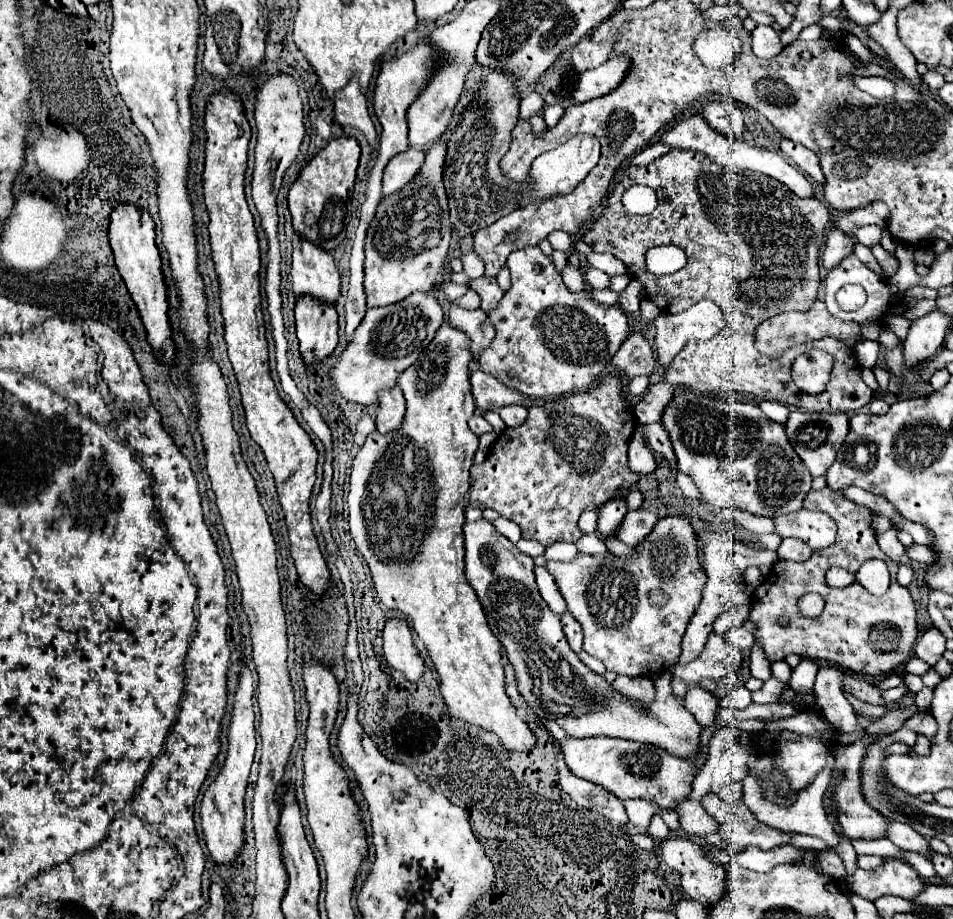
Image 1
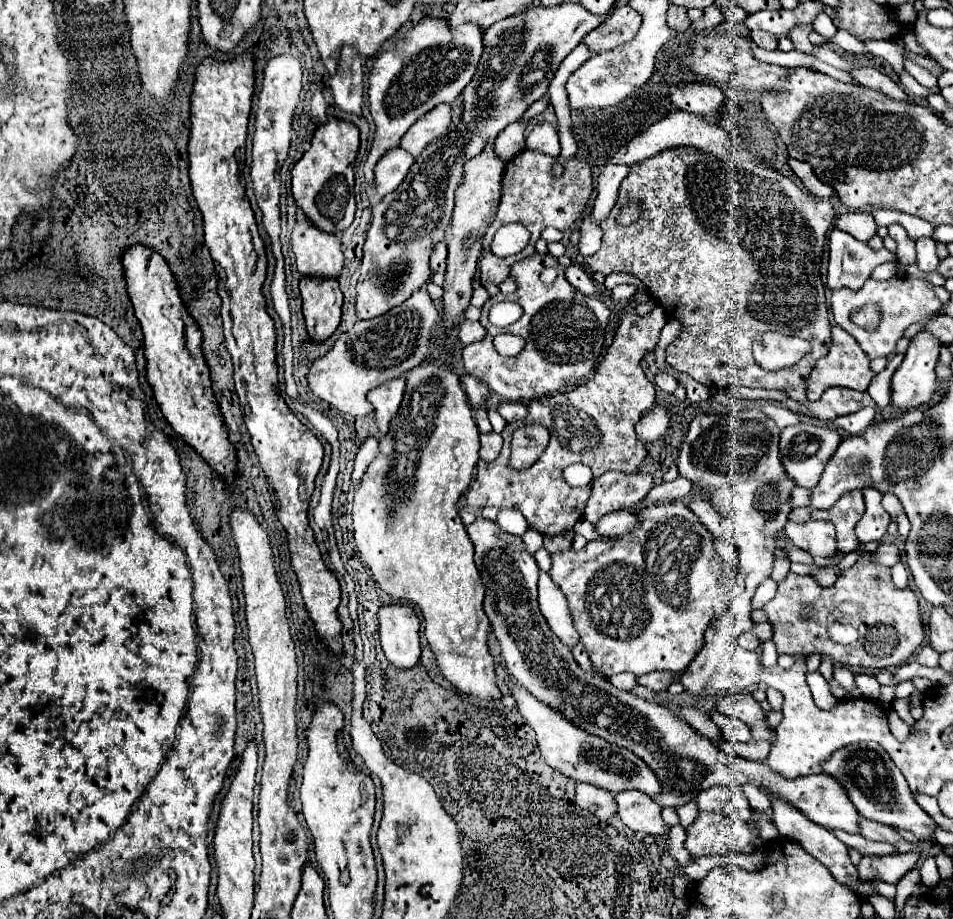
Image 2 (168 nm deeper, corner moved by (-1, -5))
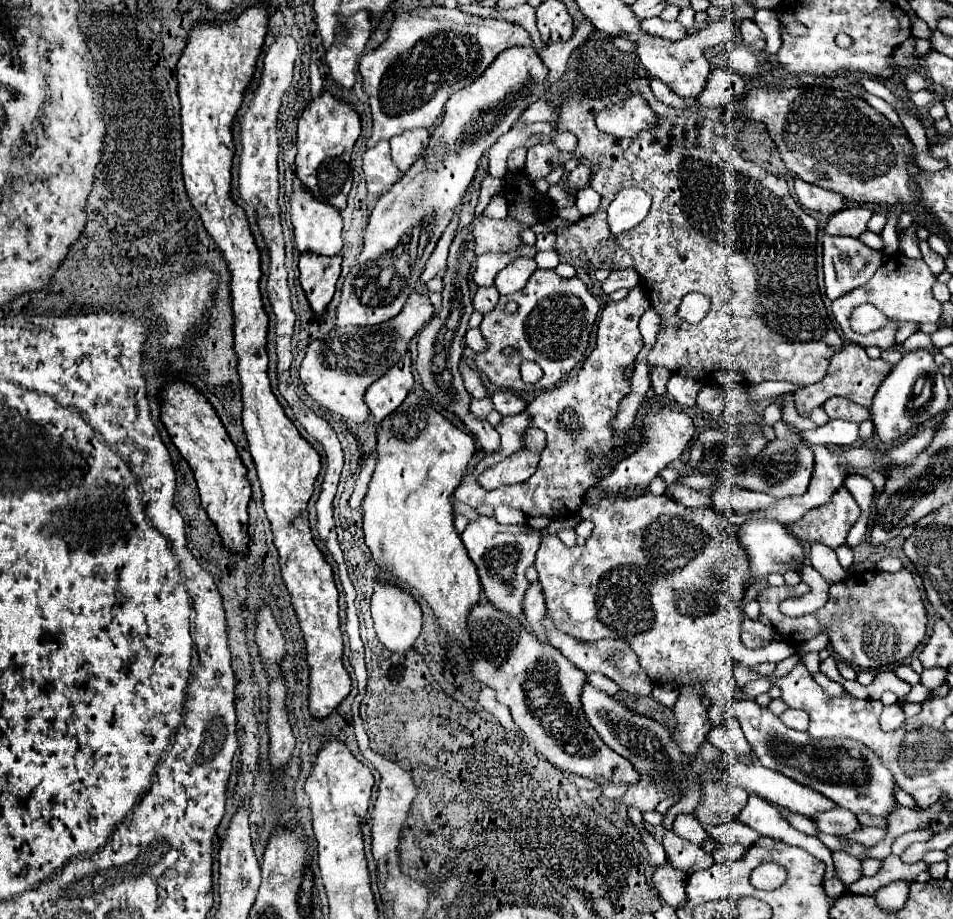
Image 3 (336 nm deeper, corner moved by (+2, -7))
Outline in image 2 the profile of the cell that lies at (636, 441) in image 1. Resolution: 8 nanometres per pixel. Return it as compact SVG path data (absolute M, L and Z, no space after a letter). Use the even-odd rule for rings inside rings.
M654 407L654 411L646 413L642 417L642 421L636 425L636 437L648 445L654 439L660 439L666 435L668 431L668 423L670 423L670 413L666 407Z

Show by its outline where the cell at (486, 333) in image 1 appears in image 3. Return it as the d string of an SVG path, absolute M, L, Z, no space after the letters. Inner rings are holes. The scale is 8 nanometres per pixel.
M469 329L467 335L465 335L465 343L467 343L473 351L485 351L485 347L487 347L485 337L481 335L479 329Z

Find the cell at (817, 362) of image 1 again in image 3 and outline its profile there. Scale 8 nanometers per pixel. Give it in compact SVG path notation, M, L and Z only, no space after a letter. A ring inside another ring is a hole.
M853 343L845 345L845 349L839 351L831 359L829 371L827 371L827 375L819 383L809 385L809 389L801 389L801 391L795 393L797 413L801 417L809 417L809 413L815 407L821 407L829 397L847 397L849 401L853 401L853 403L869 409L871 401L873 401L873 395L877 393L877 387L881 385L881 379L885 379L885 375L889 375L891 369L893 369L893 365L887 363L887 361L883 361L883 359L869 359L863 347L857 347Z

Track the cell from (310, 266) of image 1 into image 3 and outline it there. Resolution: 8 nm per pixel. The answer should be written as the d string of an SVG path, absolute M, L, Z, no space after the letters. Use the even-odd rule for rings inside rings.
M299 187L297 191L291 193L289 205L291 205L291 223L295 229L295 243L301 253L313 251L313 253L327 255L327 257L335 257L341 253L343 219L341 219L341 211L337 211L337 207L329 207L327 203L315 199L313 195L309 195L309 191L305 187Z

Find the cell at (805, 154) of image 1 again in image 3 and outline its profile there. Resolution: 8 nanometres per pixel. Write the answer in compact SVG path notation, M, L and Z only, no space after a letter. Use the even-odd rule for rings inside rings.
M795 179L795 195L797 195L797 201L805 209L817 211L817 213L827 215L827 217L845 209L845 197L843 195L837 195L833 191L825 191L821 187L813 187L801 179Z

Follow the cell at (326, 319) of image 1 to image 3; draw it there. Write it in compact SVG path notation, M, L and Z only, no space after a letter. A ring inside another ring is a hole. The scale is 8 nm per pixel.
M301 255L301 285L311 309L321 315L335 293L335 281L341 273L341 255L337 259L321 259L321 255Z

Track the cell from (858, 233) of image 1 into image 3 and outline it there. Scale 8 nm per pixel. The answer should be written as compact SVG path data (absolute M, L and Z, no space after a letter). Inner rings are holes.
M849 207L837 215L833 215L827 225L827 235L843 235L843 237L859 237L867 229L867 221L871 211L865 207Z

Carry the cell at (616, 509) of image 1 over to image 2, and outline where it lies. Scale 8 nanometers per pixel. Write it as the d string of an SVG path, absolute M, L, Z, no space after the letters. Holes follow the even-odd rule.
M604 473L594 481L592 495L588 499L584 519L596 523L600 517L636 507L652 489L652 475L648 473Z

